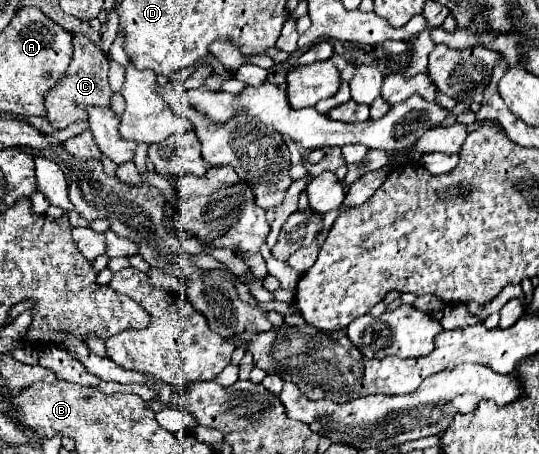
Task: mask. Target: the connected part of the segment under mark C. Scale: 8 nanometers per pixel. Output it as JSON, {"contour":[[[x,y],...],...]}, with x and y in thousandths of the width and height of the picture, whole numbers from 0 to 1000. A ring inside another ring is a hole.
{"contour":[[[135,77],[135,126],[132,143],[124,152],[121,174],[98,192],[83,209],[83,236],[87,236],[87,262],[98,271],[106,284],[121,284],[132,271],[161,267],[161,236],[202,236],[210,200],[199,183],[199,156],[202,156],[202,130],[187,117],[180,99],[173,99],[161,81]]]}

